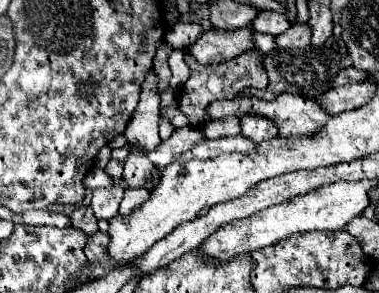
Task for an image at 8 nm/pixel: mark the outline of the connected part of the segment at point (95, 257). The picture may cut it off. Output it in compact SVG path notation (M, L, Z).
M96 233L90 237L84 253L88 261L108 261L108 233Z

